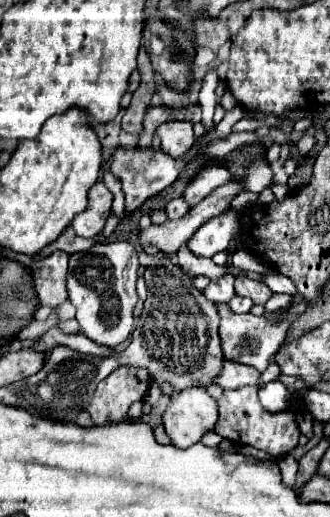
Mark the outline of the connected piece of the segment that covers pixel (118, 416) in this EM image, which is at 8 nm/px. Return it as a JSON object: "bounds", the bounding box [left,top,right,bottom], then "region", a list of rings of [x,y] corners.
{"bounds":[87,367,151,425],"region":[[[119,367],[97,385],[91,409],[87,407],[87,411],[95,425],[105,425],[107,421],[127,421],[127,409],[131,403],[145,397],[149,385],[151,381],[145,369]]]}

